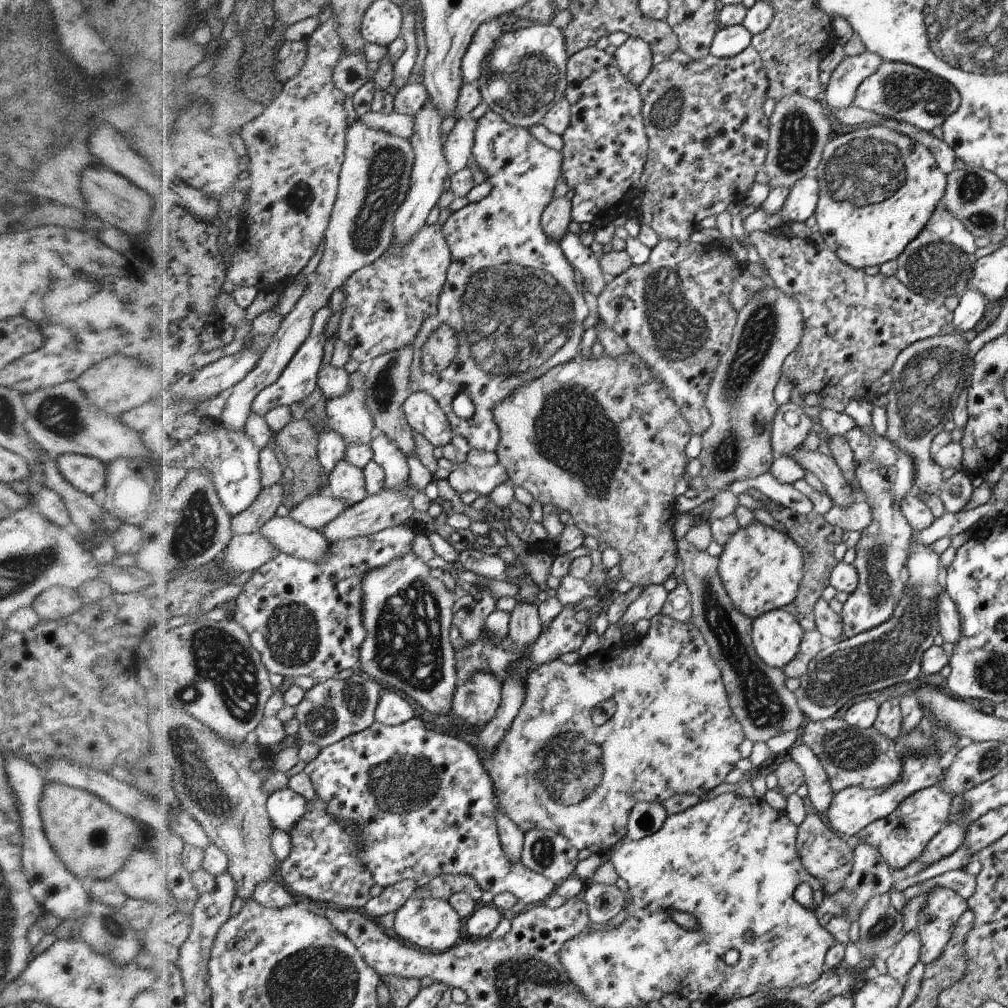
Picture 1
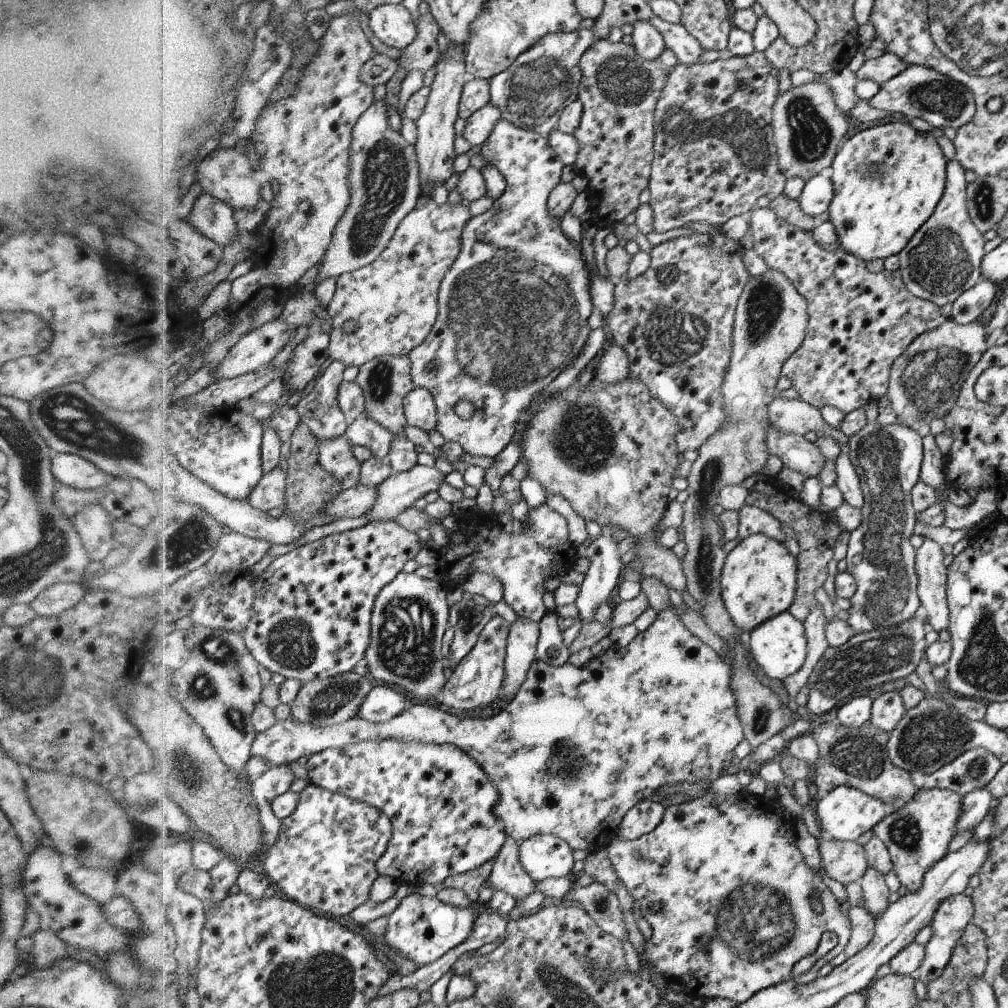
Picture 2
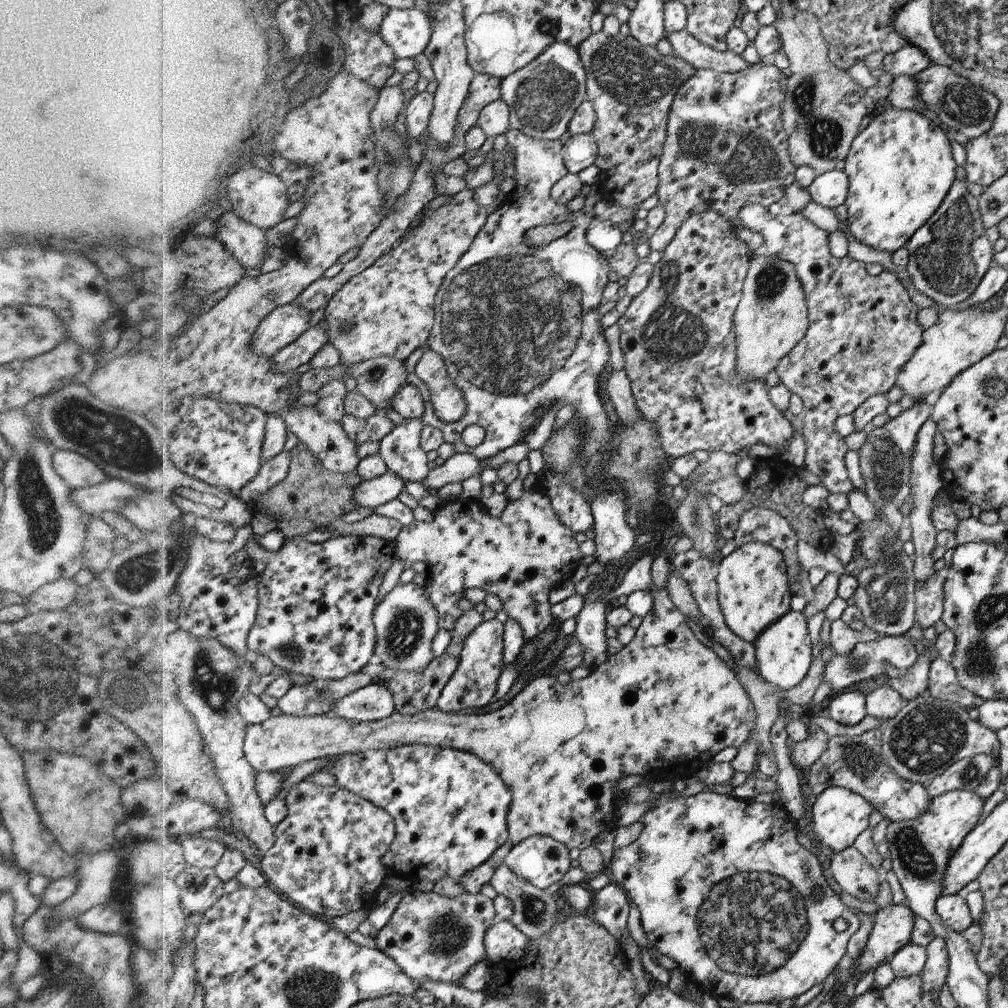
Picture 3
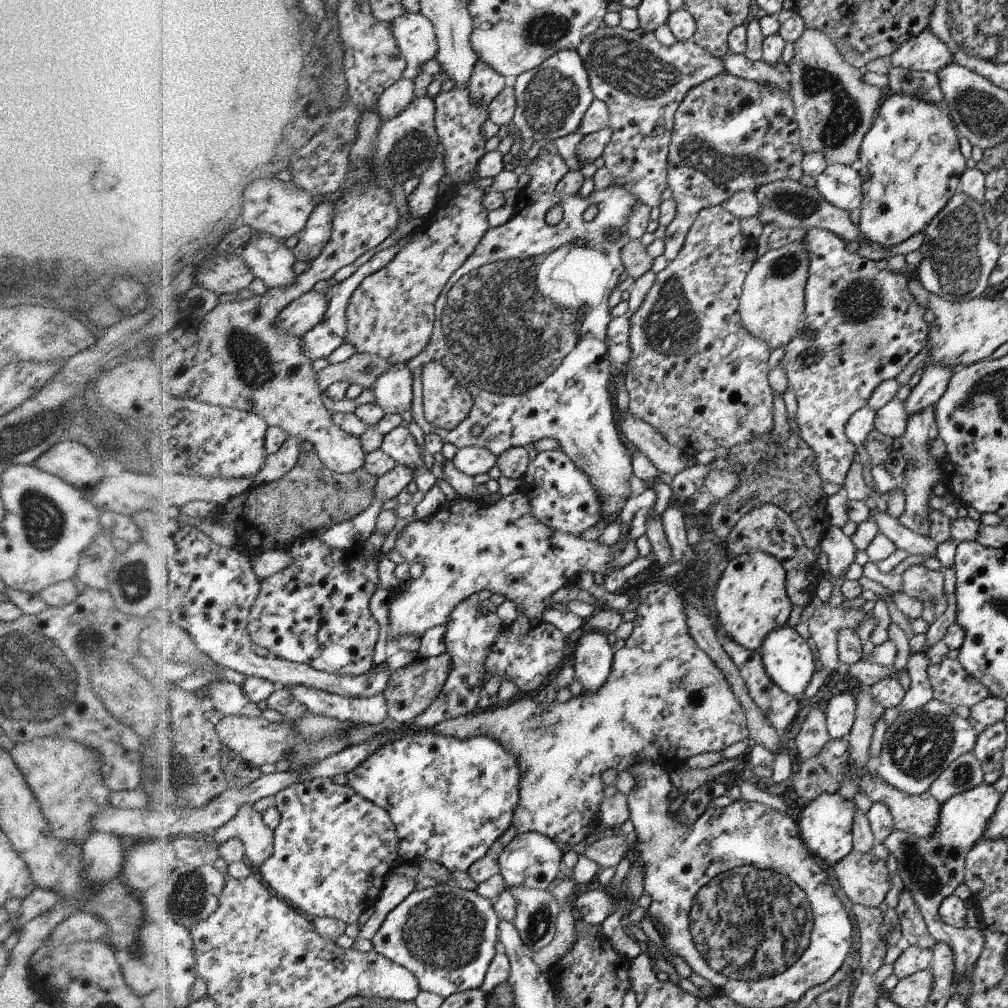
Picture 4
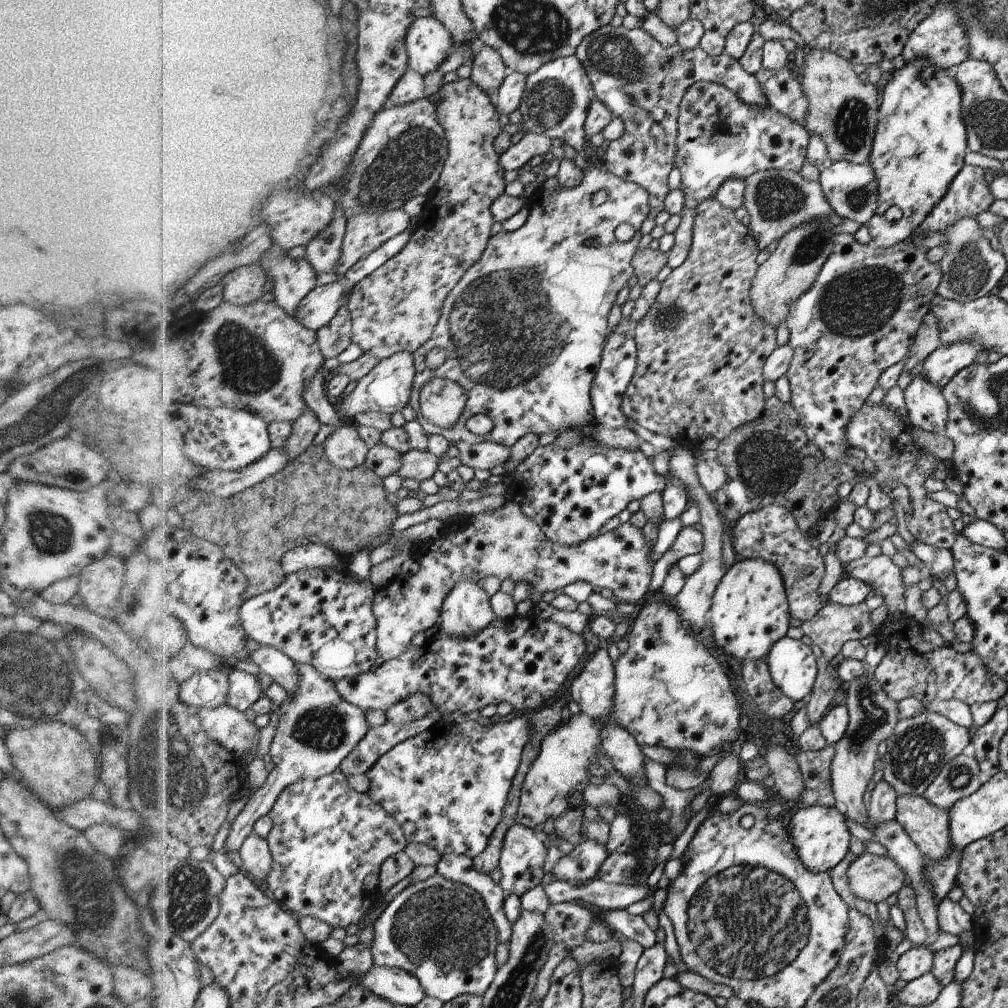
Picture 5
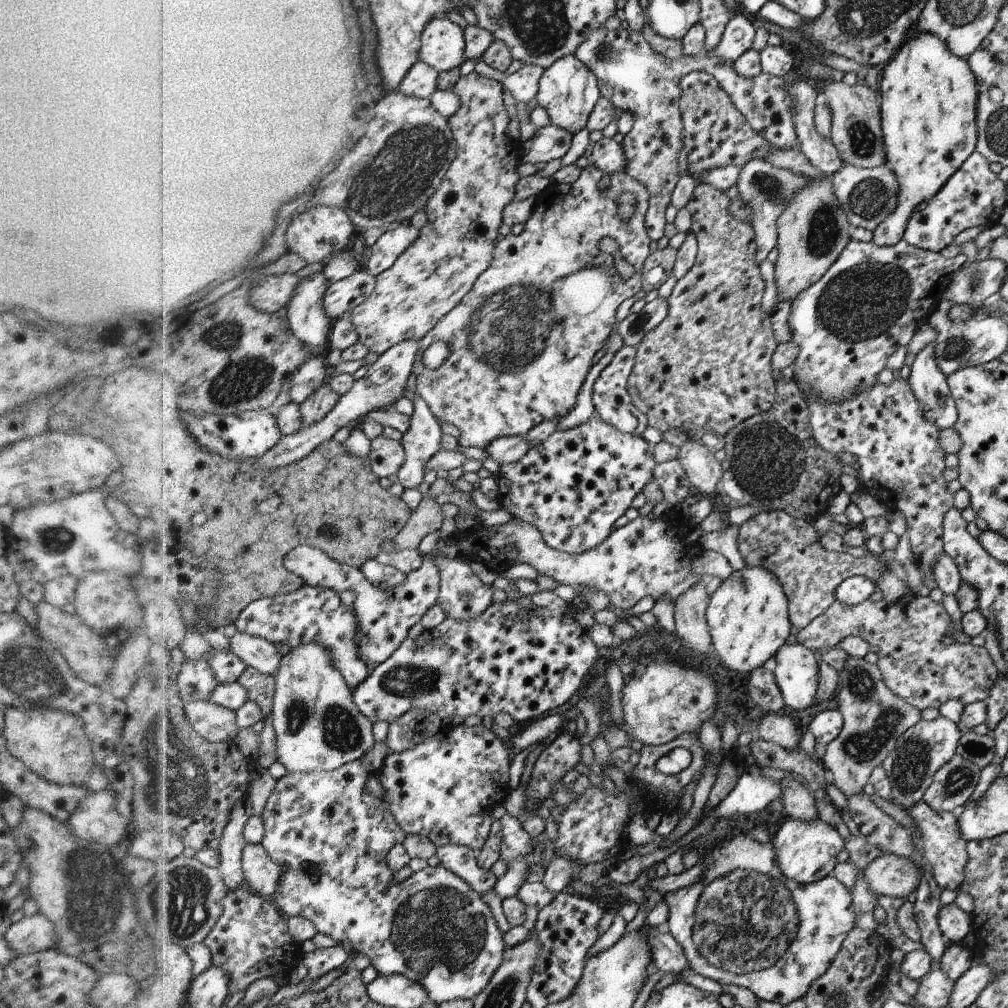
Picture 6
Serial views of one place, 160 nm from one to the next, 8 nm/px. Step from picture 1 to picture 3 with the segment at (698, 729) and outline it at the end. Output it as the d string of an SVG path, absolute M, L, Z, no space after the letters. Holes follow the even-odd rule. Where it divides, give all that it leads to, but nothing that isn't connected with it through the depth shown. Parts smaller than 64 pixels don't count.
M667 589L655 591L653 594L653 605L650 612L643 616L643 621L637 628L635 636L630 643L624 645L623 648L616 654L610 655L603 663L594 666L590 669L588 676L583 679L571 680L567 684L558 684L557 677L554 674L540 675L530 683L528 683L509 703L501 709L498 709L489 714L464 714L464 712L449 713L444 712L437 706L429 708L411 715L403 712L396 712L390 718L378 722L360 722L357 720L350 720L346 717L338 715L318 715L318 716L296 716L296 715L279 715L268 719L265 723L249 725L247 728L247 743L245 751L248 760L254 765L254 768L259 771L277 771L282 768L295 768L303 765L308 761L316 759L323 759L327 757L341 757L342 755L351 755L356 753L366 753L371 750L391 749L401 747L404 745L430 745L440 747L443 749L458 749L472 755L480 757L486 764L492 764L493 768L500 773L501 779L512 789L512 804L509 808L508 814L508 829L509 838L513 845L520 844L523 840L530 838L532 835L548 835L554 837L554 840L561 841L569 847L579 848L584 850L592 845L594 838L598 838L602 833L608 833L610 830L618 827L617 811L618 806L623 803L619 799L617 793L618 783L621 783L625 776L644 776L650 772L656 772L662 768L662 764L666 764L666 774L670 776L674 772L674 768L686 768L688 774L693 774L694 770L706 769L706 762L712 762L712 758L724 750L726 746L740 746L752 732L754 722L756 720L755 706L752 706L751 698L748 698L748 693L744 690L744 685L741 683L735 672L712 651L710 646L704 644L693 629L691 629L686 622L687 618L684 613L673 603L669 596Z

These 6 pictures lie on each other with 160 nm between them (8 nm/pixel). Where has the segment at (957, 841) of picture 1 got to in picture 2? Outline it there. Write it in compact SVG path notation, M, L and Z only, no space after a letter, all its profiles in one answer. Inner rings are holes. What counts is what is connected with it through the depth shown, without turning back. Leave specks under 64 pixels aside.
M986 788L978 789L972 794L964 796L964 806L960 822L957 824L957 832L974 830L993 808L993 796Z

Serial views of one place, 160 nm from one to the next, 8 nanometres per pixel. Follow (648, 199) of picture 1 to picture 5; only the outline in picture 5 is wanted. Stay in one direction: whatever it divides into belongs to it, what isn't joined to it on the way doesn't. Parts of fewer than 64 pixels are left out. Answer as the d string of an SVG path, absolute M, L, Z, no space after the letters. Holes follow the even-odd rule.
M697 81L689 88L684 102L680 106L680 123L677 134L676 166L681 172L680 190L684 193L685 205L681 212L680 224L674 235L674 246L667 252L666 268L680 267L688 259L693 244L693 227L696 221L696 208L705 200L715 198L722 183L730 179L746 180L755 172L778 171L802 172L807 158L810 132L797 121L793 121L783 112L778 112L769 104L763 109L747 103L723 84L710 81Z

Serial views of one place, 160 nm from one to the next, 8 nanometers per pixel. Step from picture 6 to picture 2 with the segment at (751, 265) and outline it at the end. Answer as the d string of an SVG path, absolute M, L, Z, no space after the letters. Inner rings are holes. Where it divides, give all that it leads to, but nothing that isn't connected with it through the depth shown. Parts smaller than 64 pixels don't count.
M694 233L652 246L648 270L637 277L621 277L615 285L614 304L605 316L609 340L629 354L629 374L638 377L676 416L681 451L699 449L724 427L722 384L731 359L737 304L748 285L748 270L740 258L740 246L724 234ZM771 426L766 444L770 455L776 455L784 466L794 472L800 472L806 478L818 477L825 468L825 456L822 451L803 436L787 435Z

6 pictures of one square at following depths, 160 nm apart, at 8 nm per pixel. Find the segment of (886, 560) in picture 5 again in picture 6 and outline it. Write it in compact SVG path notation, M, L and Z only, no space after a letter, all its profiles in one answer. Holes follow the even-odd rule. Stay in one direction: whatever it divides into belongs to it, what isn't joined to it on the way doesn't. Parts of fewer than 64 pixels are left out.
M776 509L775 511L763 510L738 527L737 545L745 564L749 567L764 567L777 576L789 599L790 620L793 620L794 626L799 629L808 627L817 616L824 614L837 601L837 588L846 579L854 575L865 576L876 585L887 570L885 564L881 563L877 556L858 557L854 552L839 553L824 550L819 543L819 531L814 529L812 523L806 519L794 518L782 509Z

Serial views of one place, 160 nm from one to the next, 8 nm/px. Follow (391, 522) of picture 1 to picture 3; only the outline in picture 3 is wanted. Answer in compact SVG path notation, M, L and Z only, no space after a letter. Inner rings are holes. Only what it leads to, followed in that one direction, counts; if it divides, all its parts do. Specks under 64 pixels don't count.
M456 453L445 460L444 464L430 469L421 483L428 490L434 488L438 491L452 483L463 483L483 470L480 461L473 454Z

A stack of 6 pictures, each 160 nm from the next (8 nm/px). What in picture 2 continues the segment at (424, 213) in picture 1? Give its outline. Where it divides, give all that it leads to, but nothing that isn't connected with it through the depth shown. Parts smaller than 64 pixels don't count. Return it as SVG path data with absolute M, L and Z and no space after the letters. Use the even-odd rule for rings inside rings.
M450 44L447 52L436 66L436 75L430 86L428 102L420 118L415 120L417 138L414 145L420 164L421 196L428 197L435 182L445 183L453 175L454 160L457 157L454 151L454 122L459 117L461 94L470 78L465 68L465 50Z

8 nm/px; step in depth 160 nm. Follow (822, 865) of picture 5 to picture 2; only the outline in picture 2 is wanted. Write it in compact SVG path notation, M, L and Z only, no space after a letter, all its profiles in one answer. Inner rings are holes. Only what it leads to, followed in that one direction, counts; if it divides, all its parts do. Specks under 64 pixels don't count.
M840 785L818 802L816 818L820 820L824 835L841 841L855 841L880 823L887 814L889 808L885 801L867 795L862 789Z

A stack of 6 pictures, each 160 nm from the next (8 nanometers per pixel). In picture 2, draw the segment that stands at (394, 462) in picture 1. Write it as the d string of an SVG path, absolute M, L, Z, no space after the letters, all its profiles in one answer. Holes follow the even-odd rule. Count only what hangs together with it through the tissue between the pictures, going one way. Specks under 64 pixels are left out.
M365 414L350 423L346 436L353 445L367 446L377 458L390 462L389 456L397 436L372 417Z

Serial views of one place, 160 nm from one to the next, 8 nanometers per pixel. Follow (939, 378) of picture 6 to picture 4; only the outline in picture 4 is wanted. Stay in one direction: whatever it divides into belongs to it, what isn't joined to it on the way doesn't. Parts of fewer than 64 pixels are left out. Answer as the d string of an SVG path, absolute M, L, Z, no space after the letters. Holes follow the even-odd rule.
M927 408L921 413L910 416L904 434L896 437L893 443L907 460L907 467L902 474L903 476L899 479L899 485L905 496L905 511L899 517L899 521L912 532L925 537L930 536L931 530L929 516L932 509L928 502L930 502L930 496L933 496L932 488L942 480L941 470L938 468L936 459L933 458L930 450L933 440L939 436L933 408Z

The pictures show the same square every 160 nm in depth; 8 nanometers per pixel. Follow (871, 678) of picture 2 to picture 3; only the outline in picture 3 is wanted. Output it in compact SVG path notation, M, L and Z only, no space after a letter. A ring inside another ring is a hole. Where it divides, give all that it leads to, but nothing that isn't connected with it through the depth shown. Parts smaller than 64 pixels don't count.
M881 635L881 638L873 641L866 641L857 644L847 655L834 656L827 662L823 672L823 680L831 686L833 694L841 693L844 688L848 688L850 684L856 684L864 678L880 677L880 674L886 672L886 664L895 666L898 670L907 671L919 657L916 652L914 642L905 635Z

